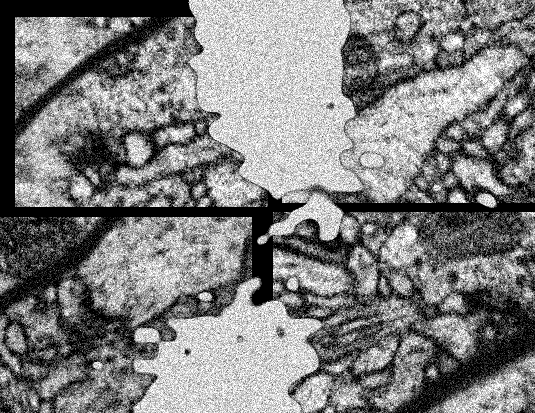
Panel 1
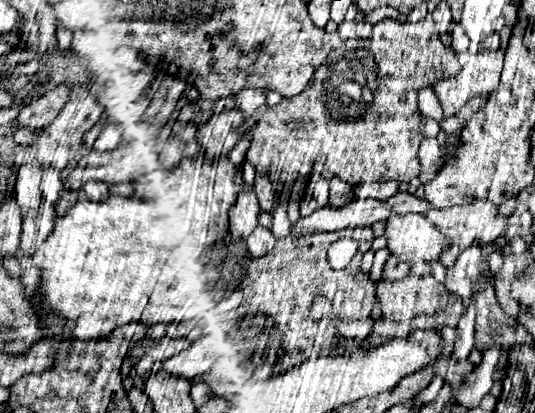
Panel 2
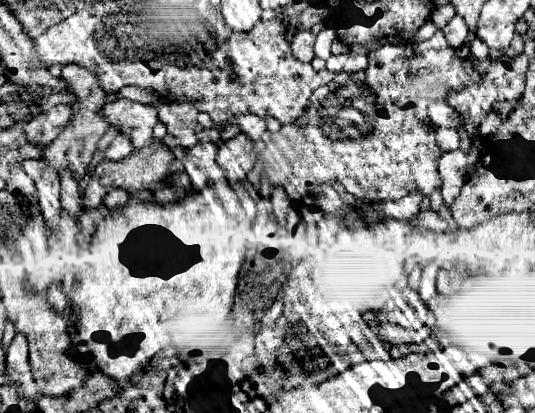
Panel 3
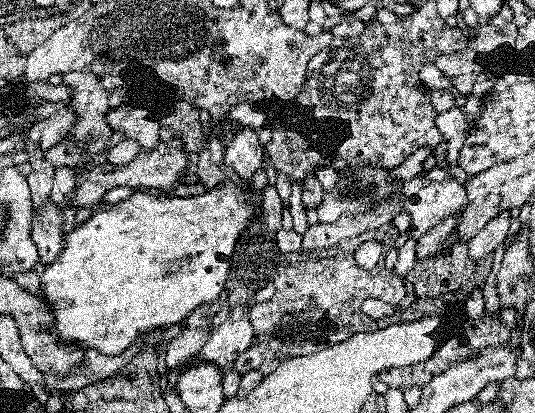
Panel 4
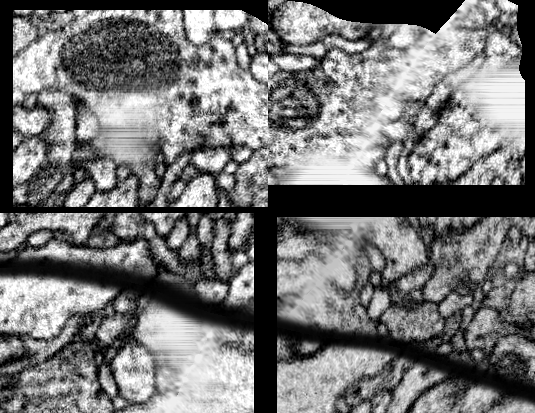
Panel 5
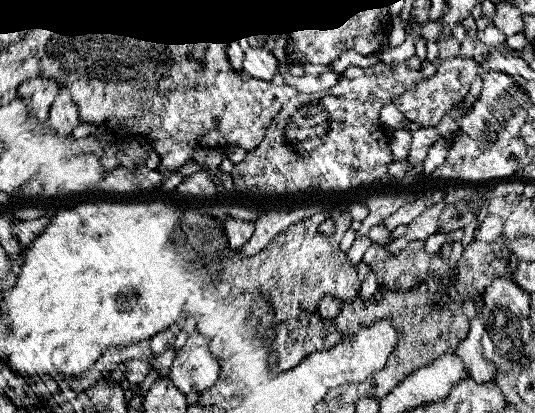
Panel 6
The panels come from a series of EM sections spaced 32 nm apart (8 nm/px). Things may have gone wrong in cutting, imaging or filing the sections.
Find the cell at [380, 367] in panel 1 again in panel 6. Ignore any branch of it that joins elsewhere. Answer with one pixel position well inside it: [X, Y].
[16, 167]

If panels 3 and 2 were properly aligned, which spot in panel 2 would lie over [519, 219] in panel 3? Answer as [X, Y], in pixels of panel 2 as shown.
[492, 205]

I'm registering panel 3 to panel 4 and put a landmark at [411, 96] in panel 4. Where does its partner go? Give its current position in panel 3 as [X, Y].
[414, 133]

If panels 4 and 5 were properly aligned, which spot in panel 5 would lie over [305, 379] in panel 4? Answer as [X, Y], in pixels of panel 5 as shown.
[244, 386]

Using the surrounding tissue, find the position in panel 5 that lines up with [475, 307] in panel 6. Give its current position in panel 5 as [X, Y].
[484, 350]

